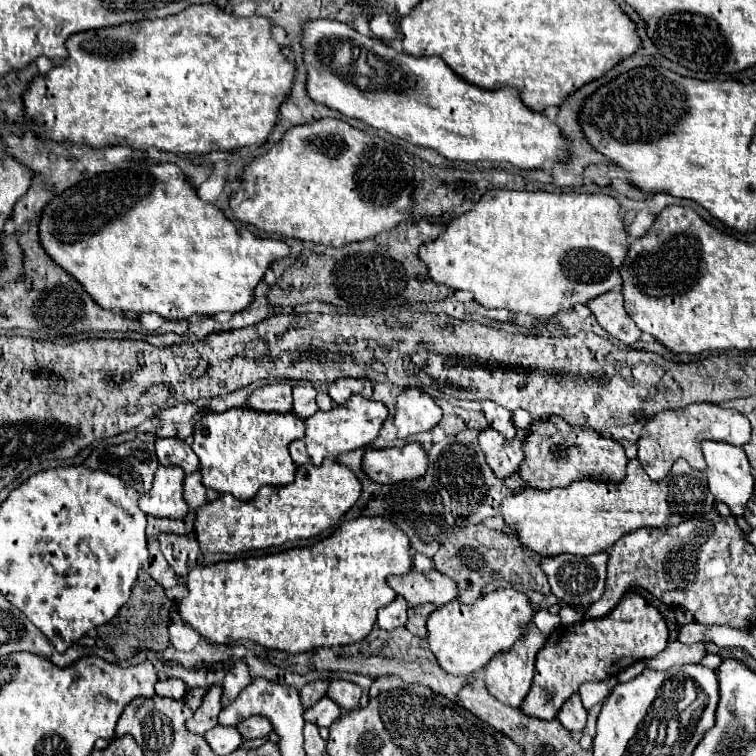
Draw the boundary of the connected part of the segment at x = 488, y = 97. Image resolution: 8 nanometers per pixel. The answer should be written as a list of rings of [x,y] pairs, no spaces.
[[[310,19],[310,21],[304,21],[302,25],[304,27],[302,27],[302,39],[300,39],[300,43],[302,43],[302,49],[304,49],[304,67],[308,69],[308,75],[306,75],[306,93],[308,93],[308,97],[312,101],[330,107],[330,109],[342,113],[344,117],[364,121],[366,125],[370,125],[374,129],[382,129],[382,131],[390,133],[392,137],[406,139],[412,145],[434,149],[436,153],[440,153],[442,157],[446,157],[450,161],[468,161],[468,163],[474,163],[474,161],[506,161],[506,163],[510,163],[514,167],[520,167],[520,169],[542,169],[546,161],[556,161],[556,159],[560,159],[560,157],[566,155],[568,143],[566,143],[564,137],[560,137],[560,129],[554,123],[550,123],[548,119],[544,119],[542,113],[534,113],[528,107],[524,107],[524,103],[516,97],[514,89],[494,89],[494,91],[480,89],[480,87],[470,85],[468,81],[460,79],[440,57],[412,57],[408,53],[400,53],[396,49],[388,49],[380,41],[356,33],[346,23],[338,23],[338,21],[332,21],[332,19]]]

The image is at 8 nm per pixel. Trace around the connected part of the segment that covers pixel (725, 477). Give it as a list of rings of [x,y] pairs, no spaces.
[[[704,441],[702,445],[704,451],[704,459],[708,463],[708,489],[710,493],[726,503],[732,511],[732,515],[742,517],[746,503],[752,499],[754,495],[754,475],[752,475],[752,467],[746,459],[746,453],[742,447],[734,447],[728,443],[716,443],[716,441]]]

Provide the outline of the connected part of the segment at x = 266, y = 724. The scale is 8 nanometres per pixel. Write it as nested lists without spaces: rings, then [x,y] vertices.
[[[256,715],[256,717],[250,717],[248,721],[242,721],[236,729],[244,739],[258,739],[258,737],[266,739],[272,733],[272,723],[266,717]]]

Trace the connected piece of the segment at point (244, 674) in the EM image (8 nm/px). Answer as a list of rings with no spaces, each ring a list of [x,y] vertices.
[[[240,659],[224,677],[222,681],[222,689],[224,689],[224,701],[232,701],[236,699],[236,695],[248,687],[252,683],[252,677],[250,677],[250,669],[246,665],[244,659]]]

